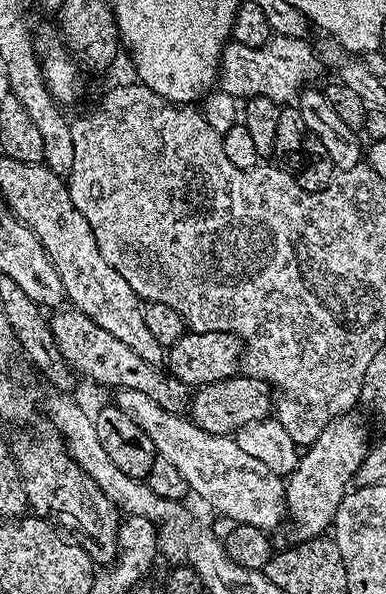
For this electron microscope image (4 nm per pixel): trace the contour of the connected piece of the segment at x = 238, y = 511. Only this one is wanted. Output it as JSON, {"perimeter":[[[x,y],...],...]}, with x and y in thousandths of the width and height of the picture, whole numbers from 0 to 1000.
{"perimeter":[[[311,655],[295,663],[293,675],[313,692],[324,692],[324,699],[334,699],[334,705],[345,705],[345,712],[355,712],[355,719],[365,719],[365,726],[376,726],[376,732],[386,732],[386,739],[396,739],[404,764],[438,773],[438,778],[459,786],[479,803],[492,828],[521,842],[539,843],[562,862],[580,864],[593,874],[591,879],[710,894],[738,877],[744,845],[736,805],[687,786],[687,779],[655,773],[642,761],[624,759],[606,734],[531,726],[482,700],[438,694],[427,685],[417,685],[417,678],[396,678],[396,672],[386,672],[386,665],[373,665],[365,658]]]}

